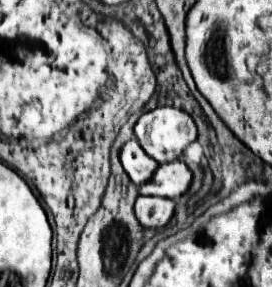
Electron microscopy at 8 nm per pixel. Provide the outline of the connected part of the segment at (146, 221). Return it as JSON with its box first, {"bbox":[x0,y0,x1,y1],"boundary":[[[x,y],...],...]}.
{"bbox":[135,195,175,229],"boundary":[[[139,195],[135,203],[135,215],[143,227],[157,229],[165,227],[169,219],[173,217],[175,211],[175,201],[165,199],[165,197],[145,197]]]}

